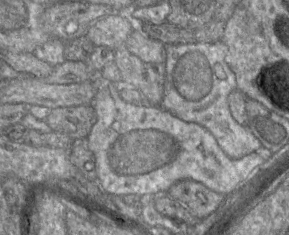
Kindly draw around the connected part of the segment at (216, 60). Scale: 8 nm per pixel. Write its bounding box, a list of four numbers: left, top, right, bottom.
[160,42,262,159]

